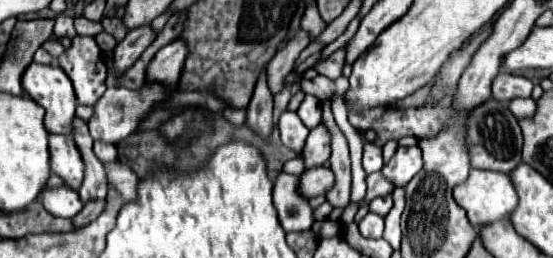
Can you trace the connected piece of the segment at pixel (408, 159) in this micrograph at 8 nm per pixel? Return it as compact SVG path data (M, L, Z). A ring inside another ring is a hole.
M399 147L393 159L381 169L381 173L397 187L405 187L409 179L413 179L423 167L421 149L415 147Z

